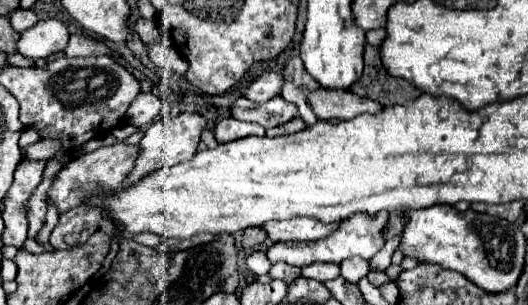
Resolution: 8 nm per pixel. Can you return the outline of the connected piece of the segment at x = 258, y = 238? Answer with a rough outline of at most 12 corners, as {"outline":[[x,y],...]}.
{"outline":[[260,228],[244,230],[244,246],[256,246],[266,240]]}

